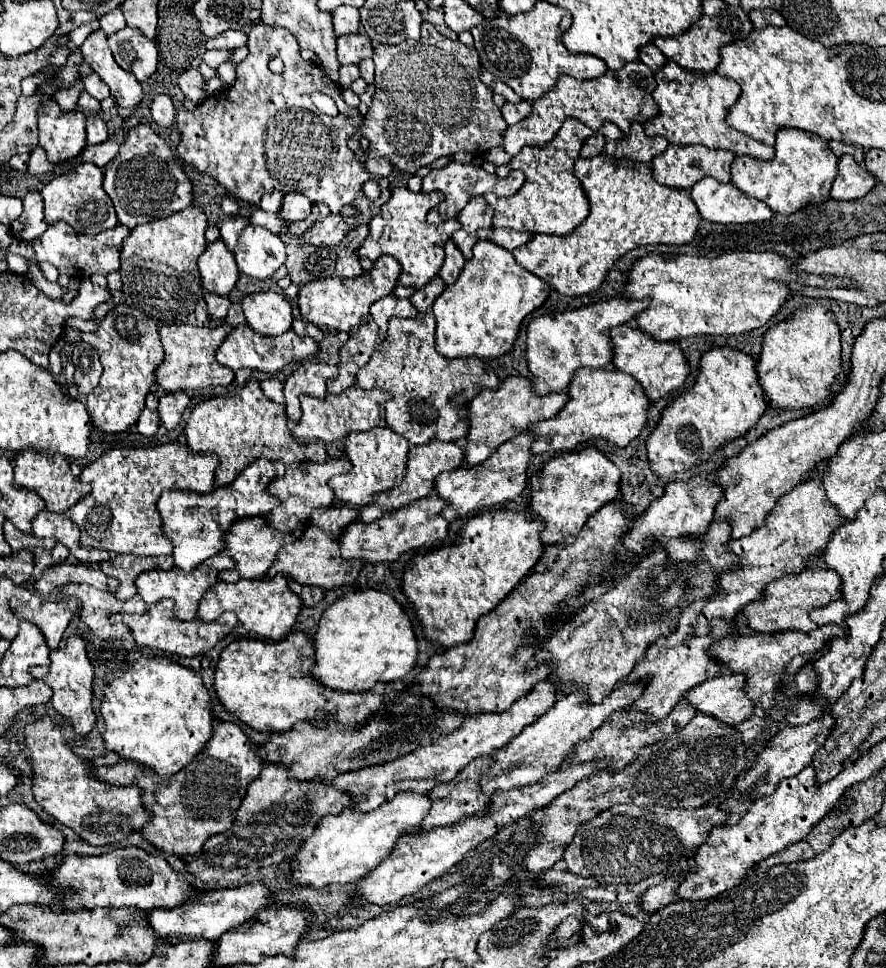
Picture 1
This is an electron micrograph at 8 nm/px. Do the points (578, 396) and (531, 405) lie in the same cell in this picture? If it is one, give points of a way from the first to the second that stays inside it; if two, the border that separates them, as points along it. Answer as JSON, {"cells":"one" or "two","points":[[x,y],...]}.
{"cells":"two","points":[[528,432],[531,425],[534,425],[537,421],[544,421],[554,417],[565,406],[565,403],[568,401],[566,392]]}

